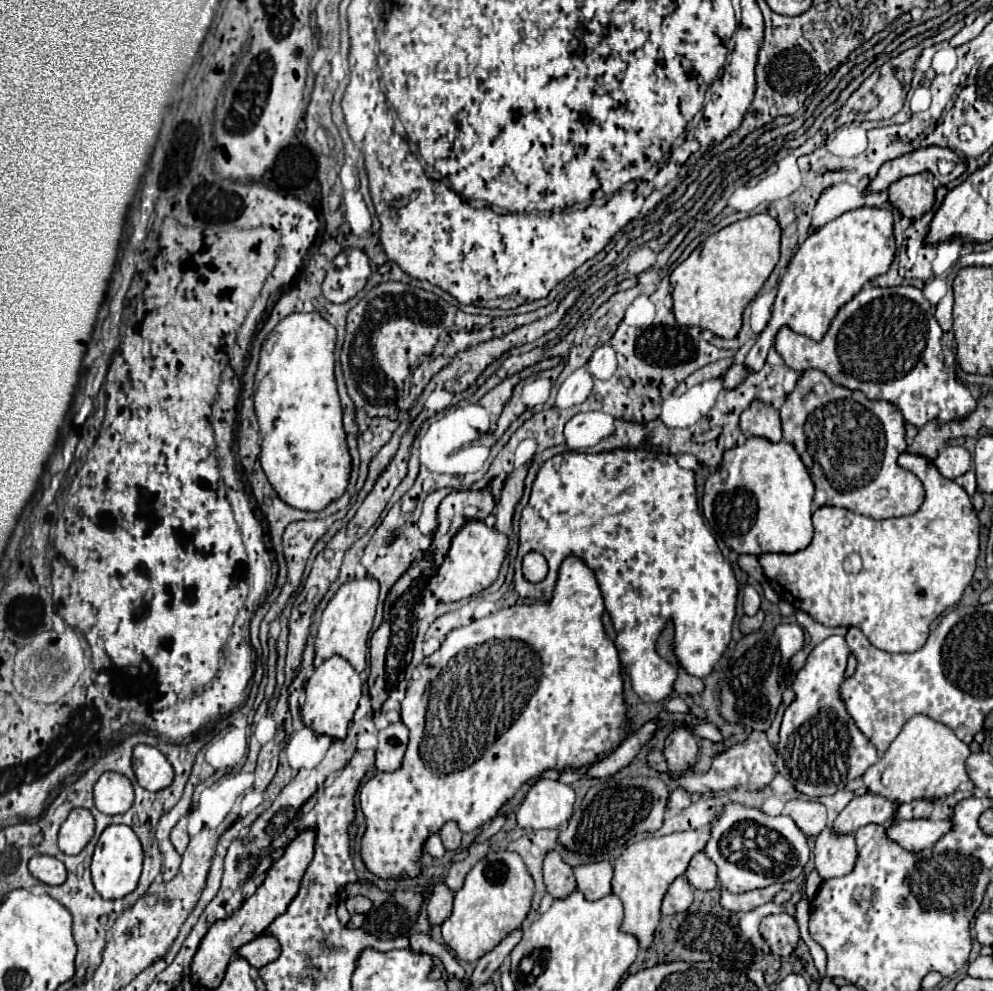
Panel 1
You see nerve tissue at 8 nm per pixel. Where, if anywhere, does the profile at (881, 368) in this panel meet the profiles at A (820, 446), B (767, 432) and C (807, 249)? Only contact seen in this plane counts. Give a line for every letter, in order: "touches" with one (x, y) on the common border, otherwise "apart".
A: touches (856, 390)
B: apart
C: touches (830, 323)

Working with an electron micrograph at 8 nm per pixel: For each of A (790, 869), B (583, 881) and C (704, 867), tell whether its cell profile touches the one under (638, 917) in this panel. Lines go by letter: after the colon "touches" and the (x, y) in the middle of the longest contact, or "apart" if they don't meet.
A: touches (708, 839)
B: touches (612, 876)
C: touches (690, 861)

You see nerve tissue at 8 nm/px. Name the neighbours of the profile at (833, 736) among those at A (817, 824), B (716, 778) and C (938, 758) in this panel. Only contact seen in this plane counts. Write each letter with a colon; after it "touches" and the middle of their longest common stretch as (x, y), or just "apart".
A: touches (808, 797)
B: touches (774, 760)
C: touches (869, 767)

